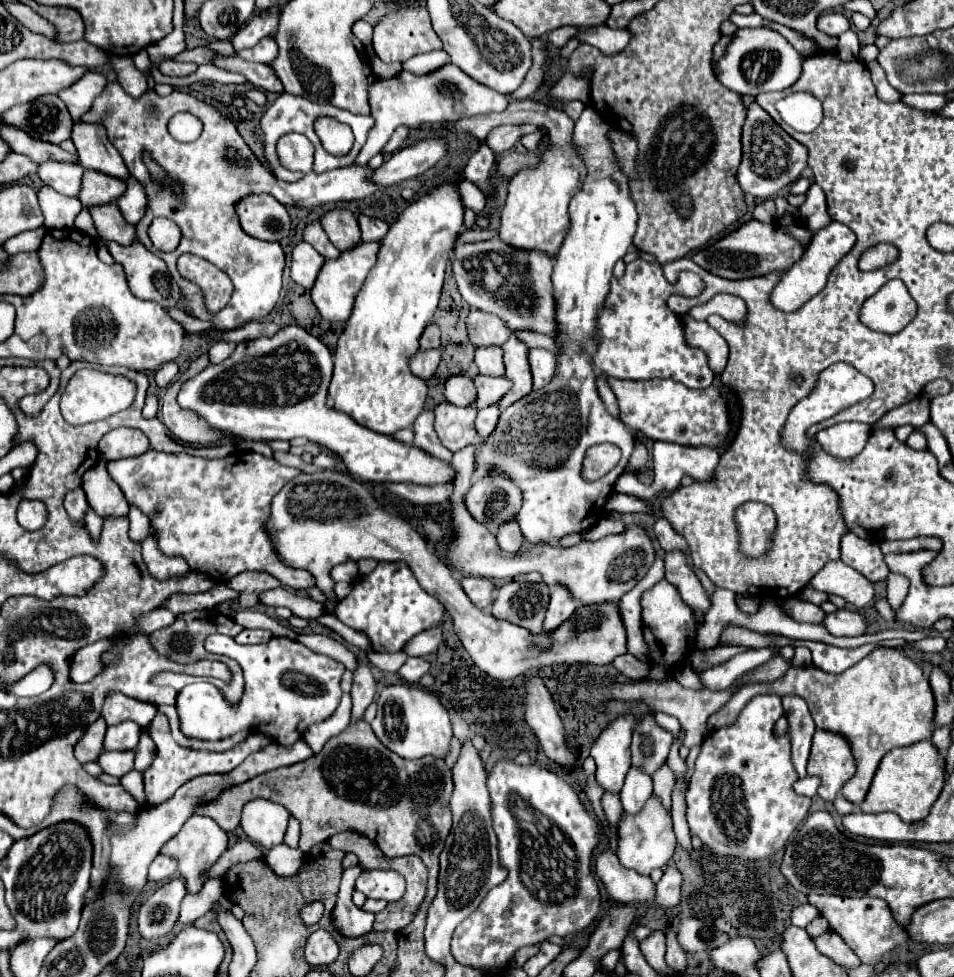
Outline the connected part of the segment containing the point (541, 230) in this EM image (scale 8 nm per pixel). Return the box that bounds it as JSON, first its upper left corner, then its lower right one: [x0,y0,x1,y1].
[422,100,586,260]

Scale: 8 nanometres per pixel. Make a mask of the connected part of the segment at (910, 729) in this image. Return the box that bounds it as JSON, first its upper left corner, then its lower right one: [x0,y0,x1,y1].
[708,648,934,804]

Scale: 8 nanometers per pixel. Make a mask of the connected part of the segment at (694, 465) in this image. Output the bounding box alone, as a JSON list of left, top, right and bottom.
[614,440,718,500]

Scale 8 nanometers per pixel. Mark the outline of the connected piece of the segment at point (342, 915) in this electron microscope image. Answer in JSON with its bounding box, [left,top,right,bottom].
[332,865,374,938]

